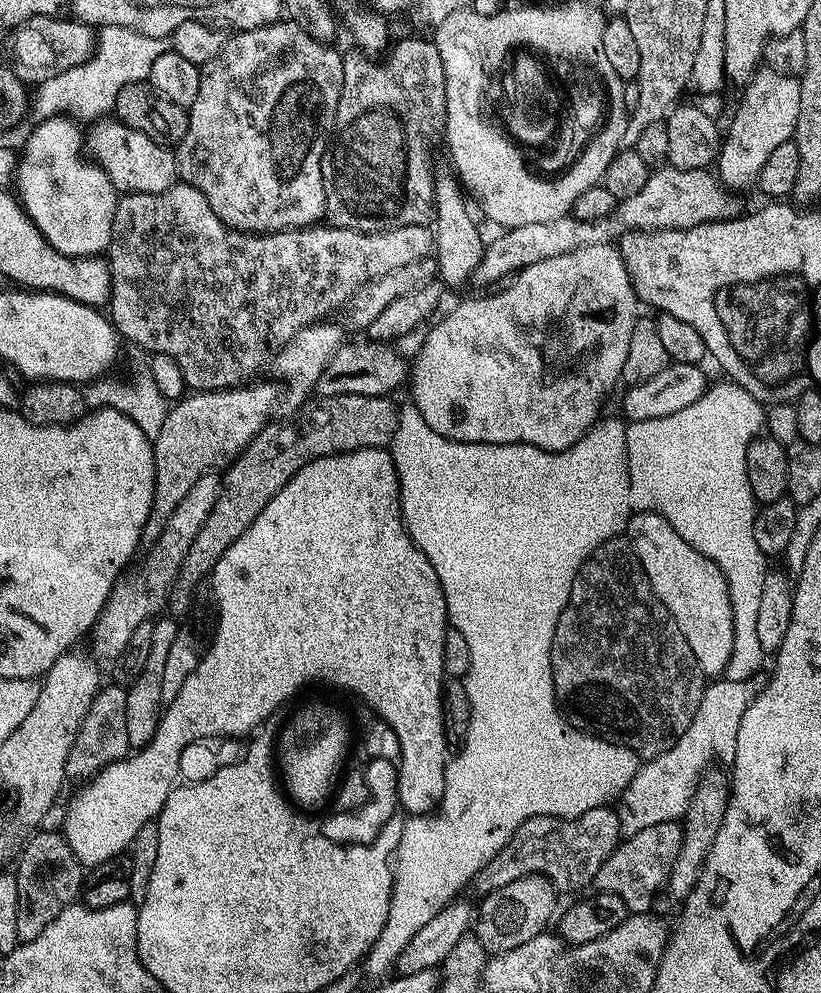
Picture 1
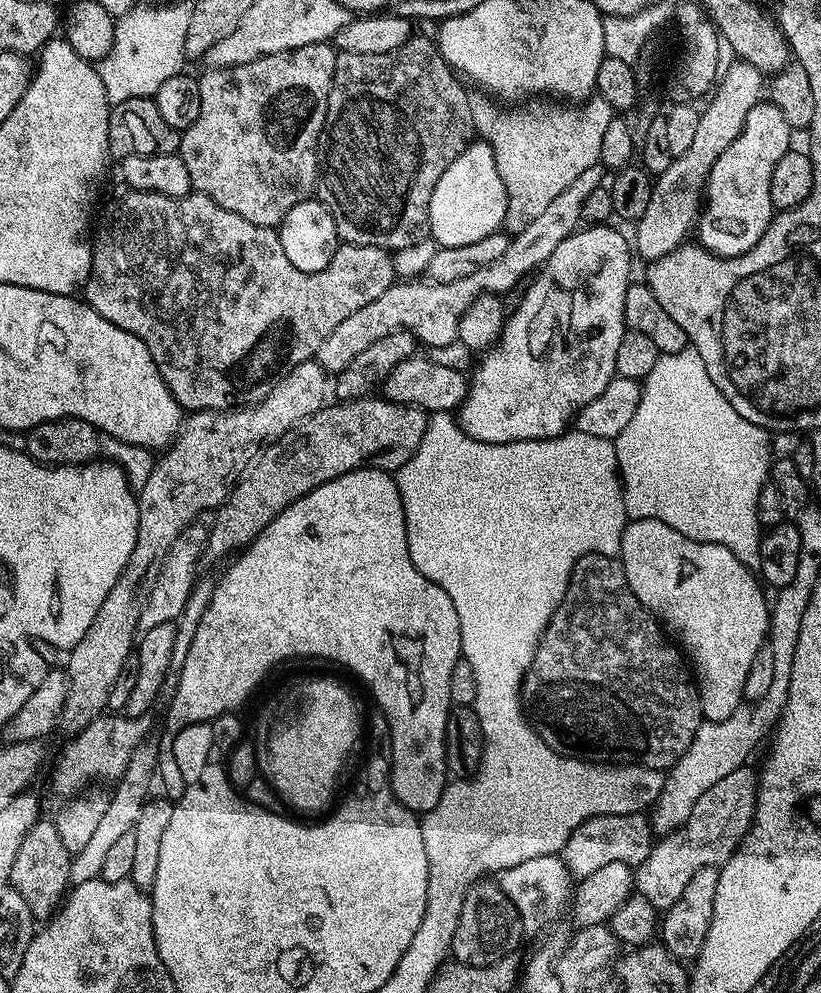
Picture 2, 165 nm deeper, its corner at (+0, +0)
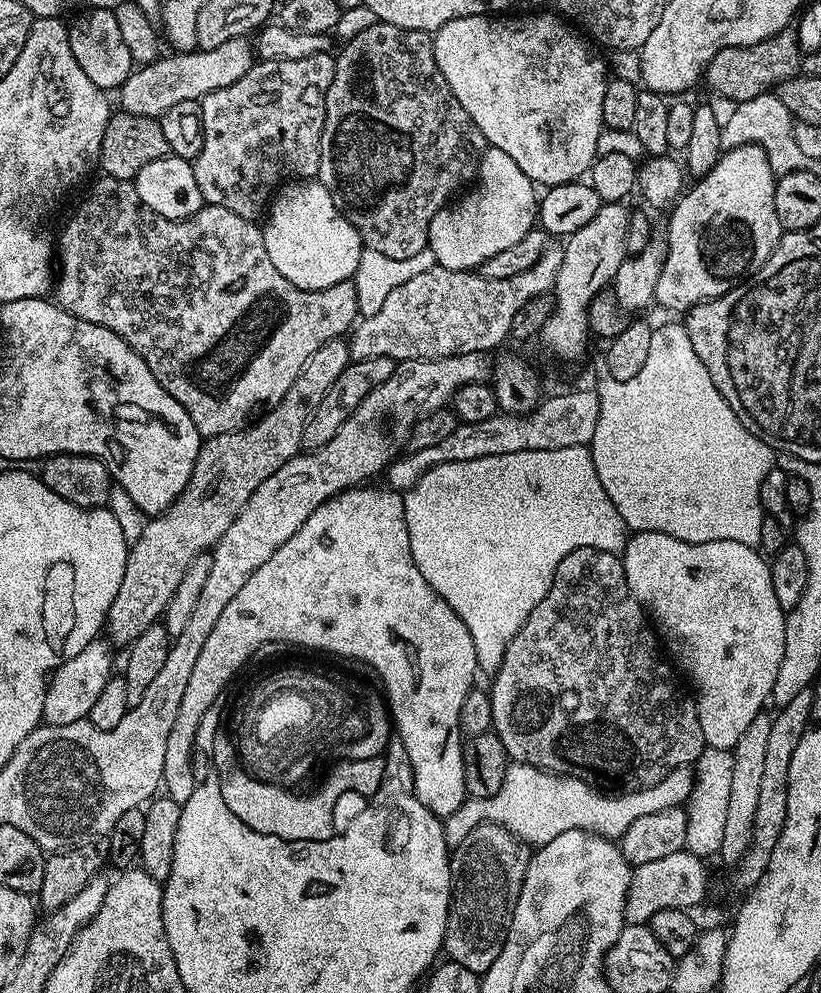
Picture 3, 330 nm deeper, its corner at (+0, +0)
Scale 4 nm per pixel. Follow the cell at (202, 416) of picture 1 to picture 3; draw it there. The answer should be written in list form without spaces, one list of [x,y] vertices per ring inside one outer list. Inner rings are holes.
[[[347,339],[331,340],[322,346],[322,350],[314,350],[310,362],[298,374],[294,386],[286,390],[286,398],[274,406],[265,416],[251,423],[238,432],[223,432],[217,436],[209,436],[200,445],[200,453],[194,462],[194,474],[190,474],[190,482],[186,490],[177,500],[158,516],[153,516],[147,521],[142,530],[142,538],[134,542],[128,549],[128,561],[126,562],[126,574],[122,574],[122,582],[118,586],[118,594],[114,602],[110,602],[108,619],[106,621],[106,636],[113,645],[127,646],[133,644],[142,634],[142,630],[150,630],[152,624],[157,623],[163,617],[170,598],[174,598],[174,590],[178,590],[178,582],[182,582],[182,574],[205,550],[215,548],[216,543],[230,530],[234,518],[242,514],[242,506],[250,502],[250,496],[254,490],[262,485],[270,474],[288,459],[294,458],[301,451],[302,430],[310,418],[310,414],[326,398],[330,386],[334,386],[334,378],[346,370],[346,366],[352,360],[352,350]]]

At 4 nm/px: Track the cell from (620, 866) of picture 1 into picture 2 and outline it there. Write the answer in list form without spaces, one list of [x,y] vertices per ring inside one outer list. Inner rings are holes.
[[[745,766],[726,774],[719,782],[714,782],[690,810],[690,818],[669,836],[661,836],[655,841],[641,864],[634,868],[634,888],[650,906],[663,910],[674,906],[686,890],[686,882],[694,878],[704,868],[715,869],[725,864],[736,853],[737,846],[744,841],[744,835],[752,829],[752,819],[756,813],[757,769]]]

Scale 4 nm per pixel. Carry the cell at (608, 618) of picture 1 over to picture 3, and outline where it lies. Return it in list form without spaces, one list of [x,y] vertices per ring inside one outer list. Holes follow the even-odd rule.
[[[576,549],[566,555],[566,558],[563,558],[562,562],[558,564],[549,592],[538,602],[538,606],[535,606],[534,610],[530,610],[530,614],[526,618],[526,622],[522,622],[518,634],[514,634],[514,638],[510,638],[510,642],[506,646],[506,654],[502,654],[502,662],[491,677],[492,731],[496,733],[502,746],[506,746],[509,761],[517,764],[529,764],[540,768],[543,772],[554,772],[558,776],[573,776],[608,794],[642,790],[646,786],[654,786],[658,782],[662,782],[662,778],[666,778],[666,774],[670,774],[670,770],[674,770],[678,766],[695,765],[696,760],[706,747],[702,734],[702,722],[698,722],[695,699],[690,698],[687,691],[684,693],[680,689],[675,675],[677,676],[677,673],[674,671],[673,665],[666,659],[649,617],[640,607],[640,603],[633,598],[632,592],[628,588],[623,559],[619,555],[606,553],[604,550]]]

